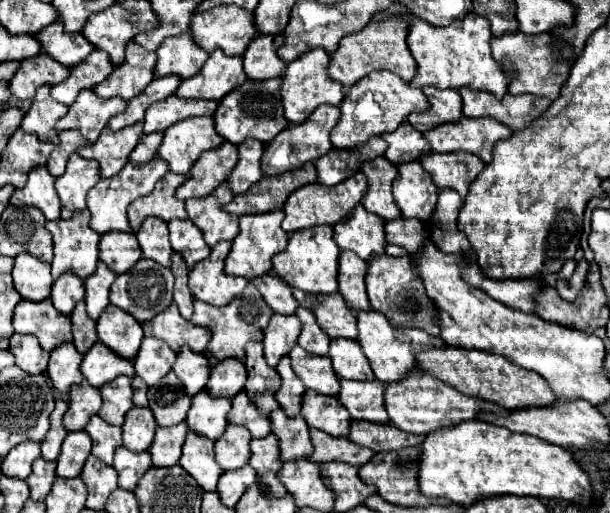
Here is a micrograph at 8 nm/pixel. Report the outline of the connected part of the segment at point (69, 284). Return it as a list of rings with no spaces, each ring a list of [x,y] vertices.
[[[64,274],[52,284],[52,294],[50,294],[52,304],[60,314],[70,314],[70,310],[84,300],[84,282],[76,278],[74,274]]]

